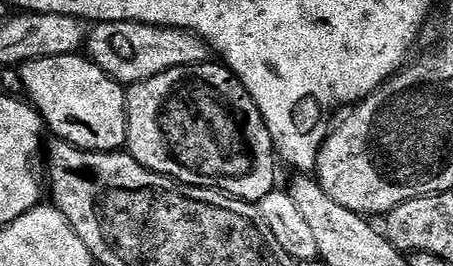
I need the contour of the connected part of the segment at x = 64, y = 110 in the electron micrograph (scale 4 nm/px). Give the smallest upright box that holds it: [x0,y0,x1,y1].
[18,55,127,152]

